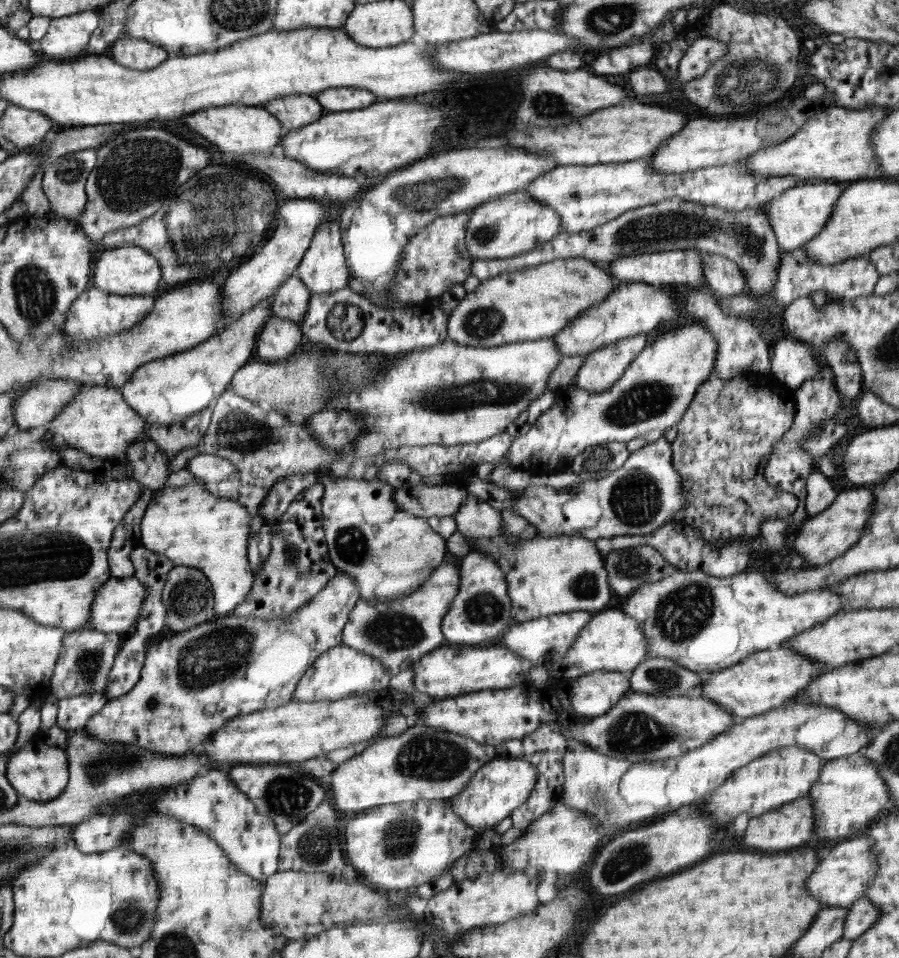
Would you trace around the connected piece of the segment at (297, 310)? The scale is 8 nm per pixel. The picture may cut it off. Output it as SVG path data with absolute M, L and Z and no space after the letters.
M298 277L284 281L272 296L272 314L302 326L311 303L311 290Z

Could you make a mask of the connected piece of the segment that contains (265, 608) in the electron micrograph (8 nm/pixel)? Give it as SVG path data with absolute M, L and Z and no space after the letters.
M319 481L302 490L292 500L278 522L278 530L271 538L271 553L255 572L255 583L243 604L232 615L248 618L277 618L303 608L324 590L340 572L331 561L323 513L323 486Z

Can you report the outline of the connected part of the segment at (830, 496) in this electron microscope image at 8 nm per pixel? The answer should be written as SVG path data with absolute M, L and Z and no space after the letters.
M813 472L807 480L806 512L809 517L824 512L837 497L838 492L830 484L830 480L818 472Z

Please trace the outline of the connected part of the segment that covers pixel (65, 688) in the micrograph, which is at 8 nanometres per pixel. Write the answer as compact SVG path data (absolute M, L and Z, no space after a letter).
M90 628L67 633L63 650L59 654L55 673L51 676L51 694L58 699L72 698L84 694L107 690L111 668L115 664L119 648L122 646L128 633L96 631Z

